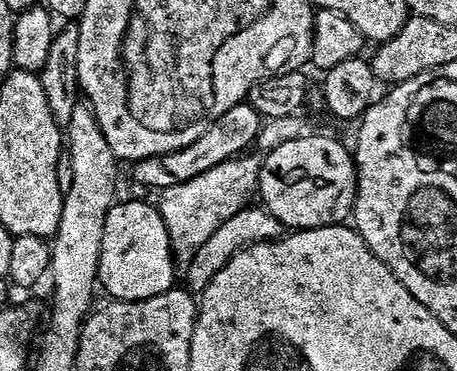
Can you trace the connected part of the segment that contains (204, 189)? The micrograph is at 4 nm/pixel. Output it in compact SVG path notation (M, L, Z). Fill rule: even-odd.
M246 151L229 157L223 163L215 163L215 167L203 171L203 175L195 175L195 179L187 179L187 183L160 190L161 218L167 227L178 270L189 268L195 251L207 243L209 236L223 224L223 219L231 219L235 211L246 208L252 197L254 200L260 170L261 157L256 152Z

